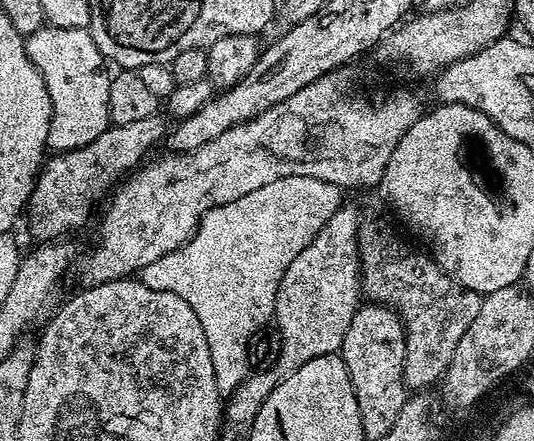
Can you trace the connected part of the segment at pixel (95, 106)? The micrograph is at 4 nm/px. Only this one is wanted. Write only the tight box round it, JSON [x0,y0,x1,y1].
[26,28,111,152]

